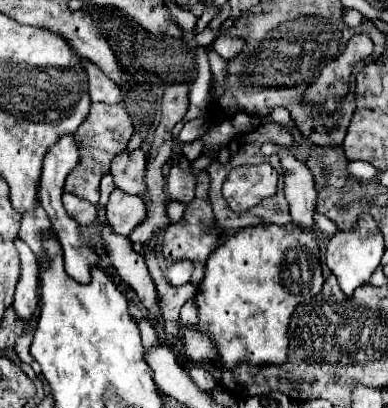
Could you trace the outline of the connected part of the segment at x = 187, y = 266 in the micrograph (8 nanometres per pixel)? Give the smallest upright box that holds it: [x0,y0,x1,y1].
[166,261,194,287]

